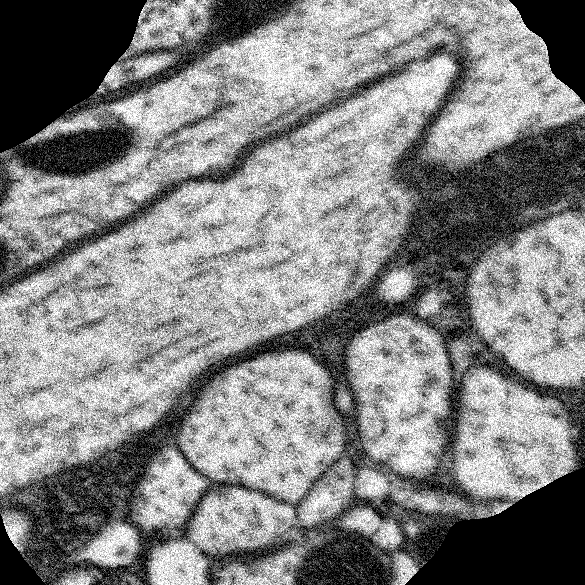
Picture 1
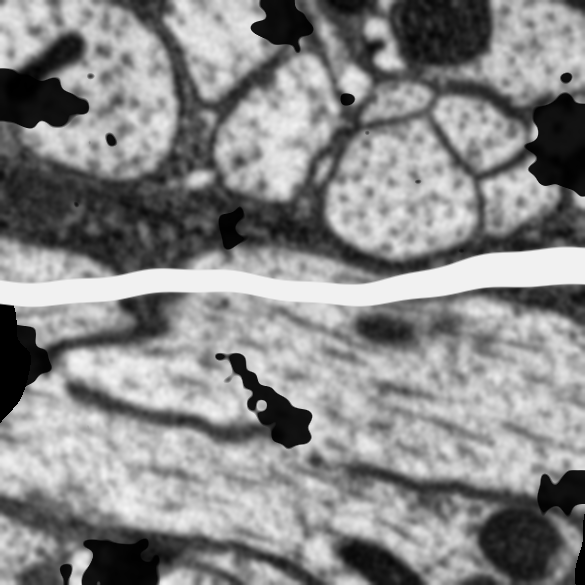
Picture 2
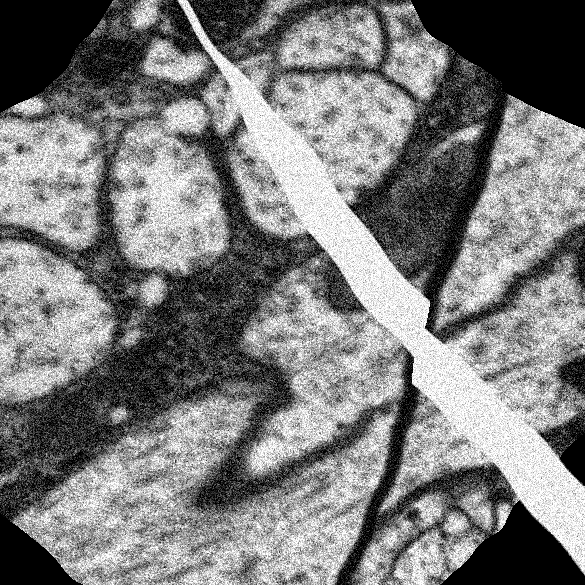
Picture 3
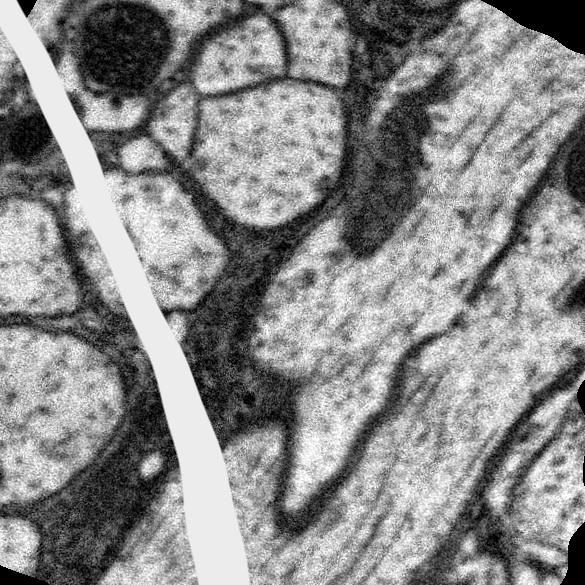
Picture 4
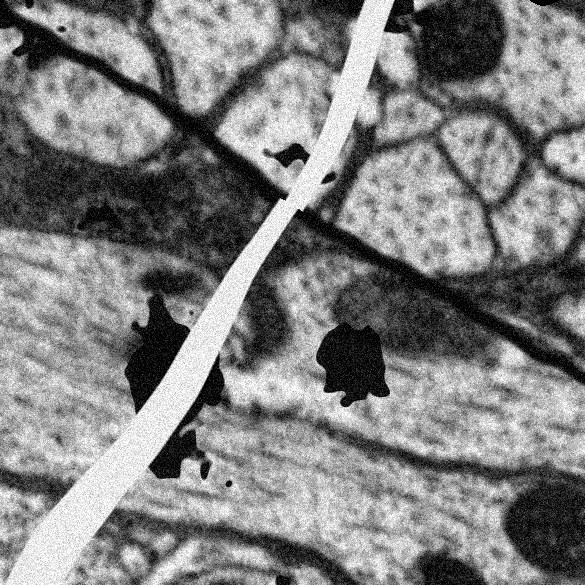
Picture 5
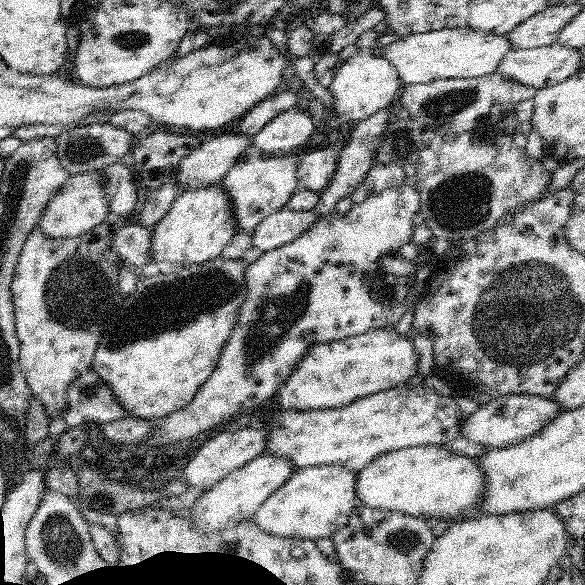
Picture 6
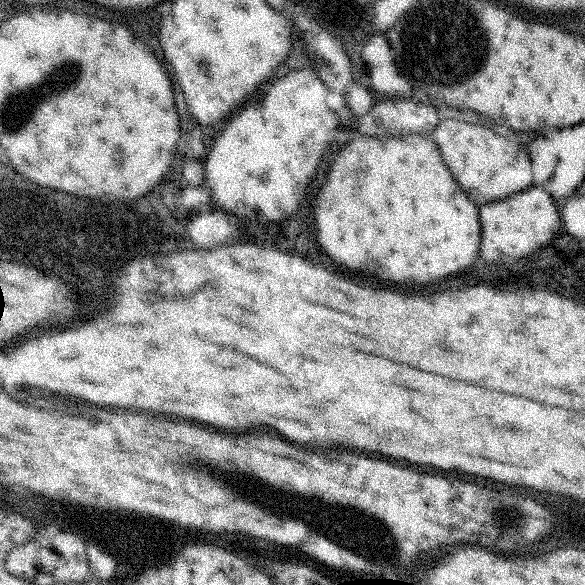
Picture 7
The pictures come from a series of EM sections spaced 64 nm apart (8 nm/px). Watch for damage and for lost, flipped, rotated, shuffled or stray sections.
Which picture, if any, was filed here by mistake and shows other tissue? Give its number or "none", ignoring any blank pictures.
6

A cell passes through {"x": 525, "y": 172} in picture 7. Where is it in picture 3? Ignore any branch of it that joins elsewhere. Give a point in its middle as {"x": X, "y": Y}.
{"x": 335, "y": 38}

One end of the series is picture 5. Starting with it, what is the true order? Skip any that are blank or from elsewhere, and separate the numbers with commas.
5, 3, 4, 2, 1, 7

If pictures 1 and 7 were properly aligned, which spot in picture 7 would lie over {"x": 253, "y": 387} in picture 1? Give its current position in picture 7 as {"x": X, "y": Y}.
{"x": 384, "y": 247}

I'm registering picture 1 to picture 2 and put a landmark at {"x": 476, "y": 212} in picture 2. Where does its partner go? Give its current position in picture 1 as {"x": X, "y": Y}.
{"x": 192, "y": 460}

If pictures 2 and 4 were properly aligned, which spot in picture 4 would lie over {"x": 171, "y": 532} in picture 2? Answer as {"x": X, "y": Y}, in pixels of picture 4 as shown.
{"x": 472, "y": 486}

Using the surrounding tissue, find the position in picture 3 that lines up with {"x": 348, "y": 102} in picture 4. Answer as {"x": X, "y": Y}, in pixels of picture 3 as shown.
{"x": 423, "y": 126}

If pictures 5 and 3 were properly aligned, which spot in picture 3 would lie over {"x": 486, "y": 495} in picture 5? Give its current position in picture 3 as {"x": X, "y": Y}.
{"x": 558, "y": 287}

